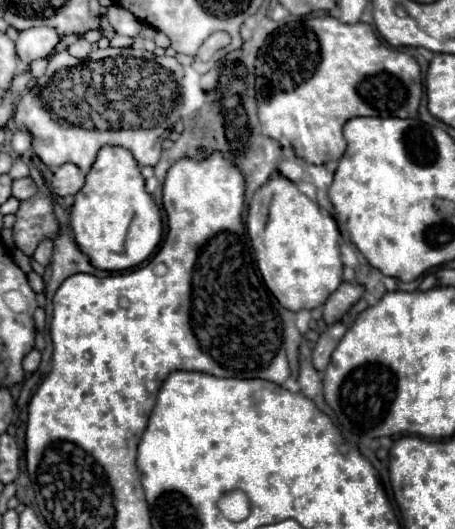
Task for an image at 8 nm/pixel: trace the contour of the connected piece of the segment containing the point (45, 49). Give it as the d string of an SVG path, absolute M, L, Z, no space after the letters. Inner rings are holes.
M32 27L20 33L16 41L16 53L24 63L32 63L42 57L50 57L58 45L60 37L54 29Z

